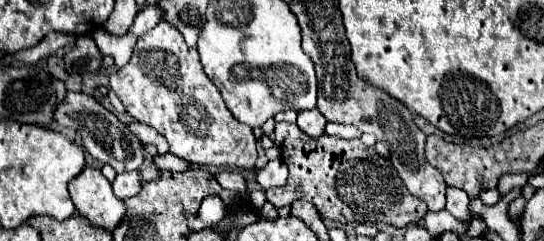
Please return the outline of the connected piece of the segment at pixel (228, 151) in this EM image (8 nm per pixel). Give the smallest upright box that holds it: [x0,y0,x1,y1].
[108,21,256,169]

